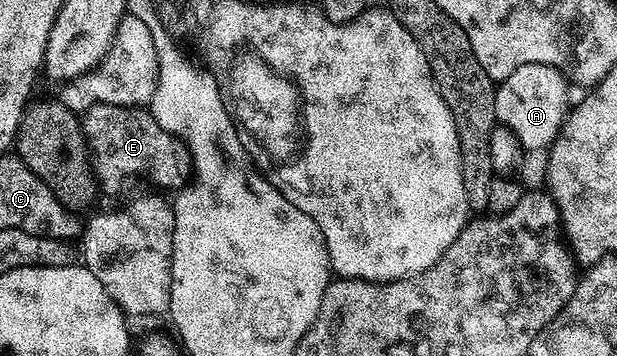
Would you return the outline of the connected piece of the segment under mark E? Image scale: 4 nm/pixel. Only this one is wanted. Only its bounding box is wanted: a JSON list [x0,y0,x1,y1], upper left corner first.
[81,104,193,196]

